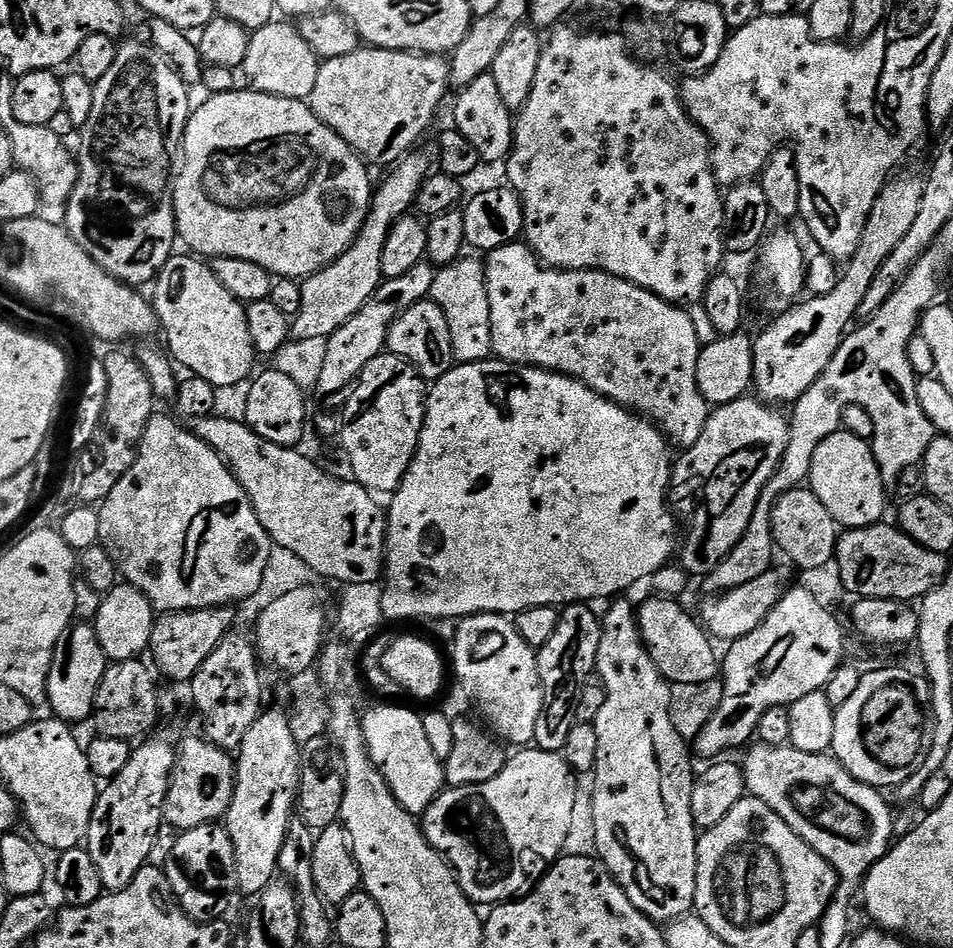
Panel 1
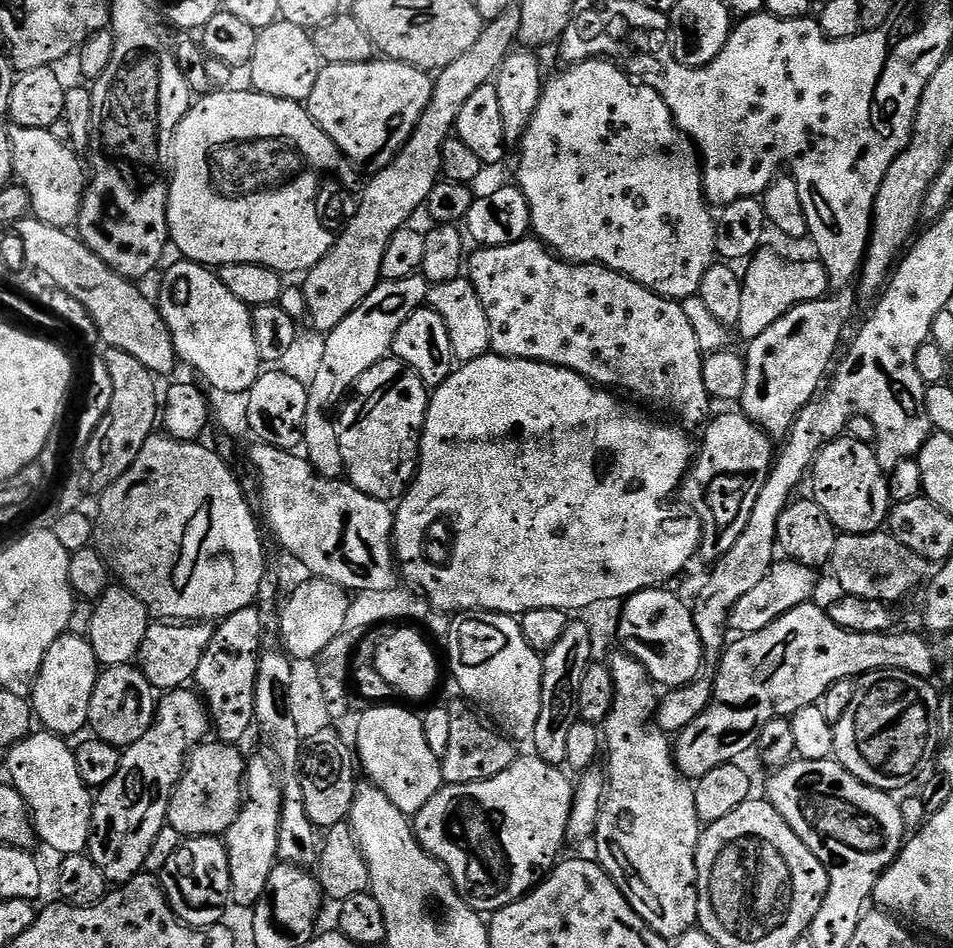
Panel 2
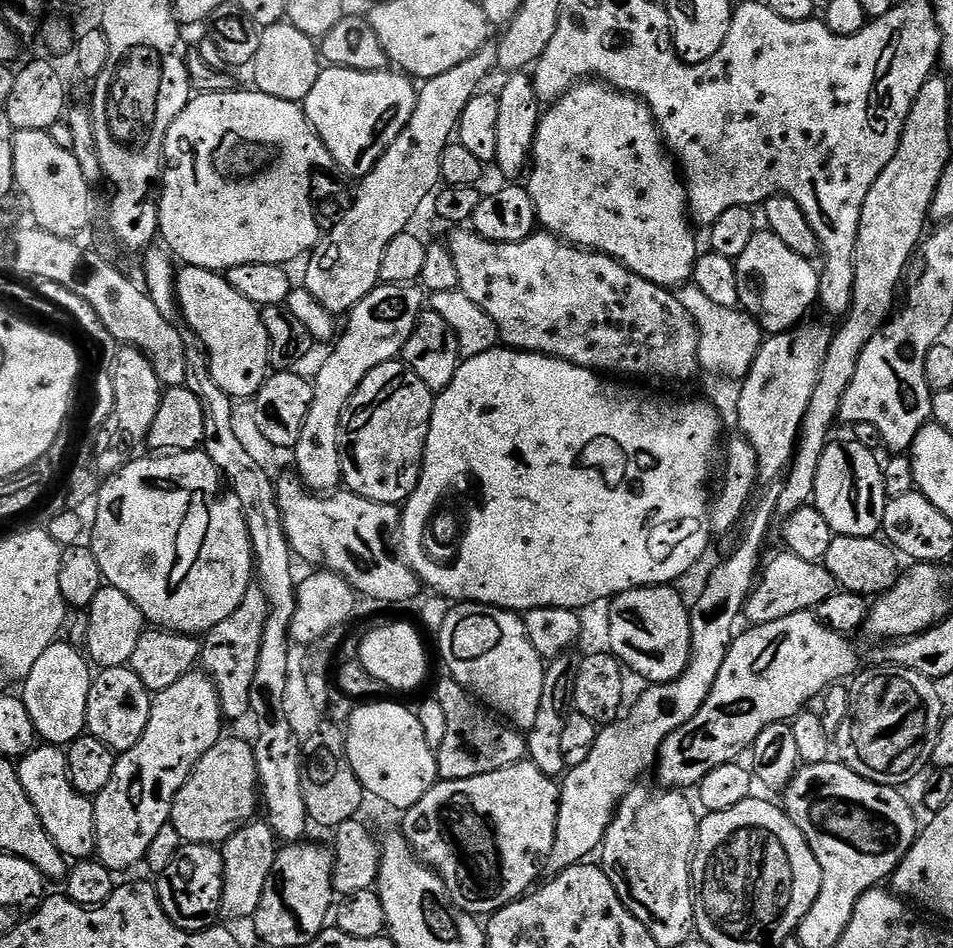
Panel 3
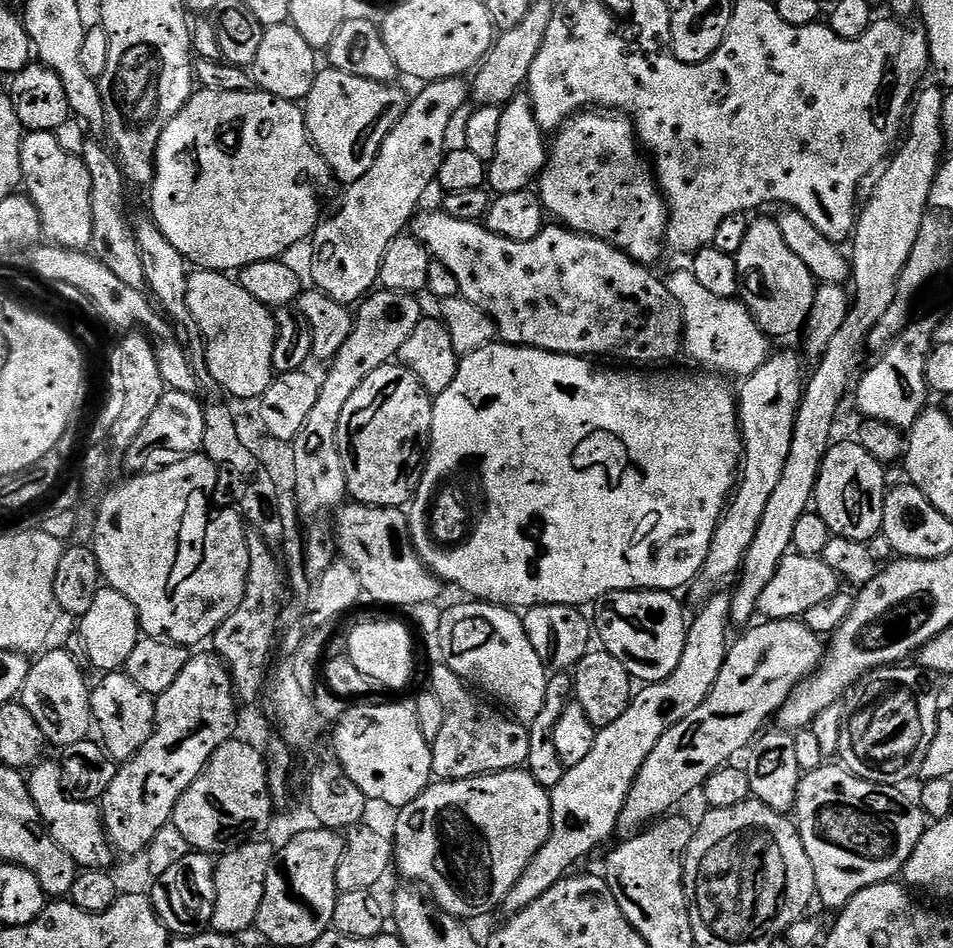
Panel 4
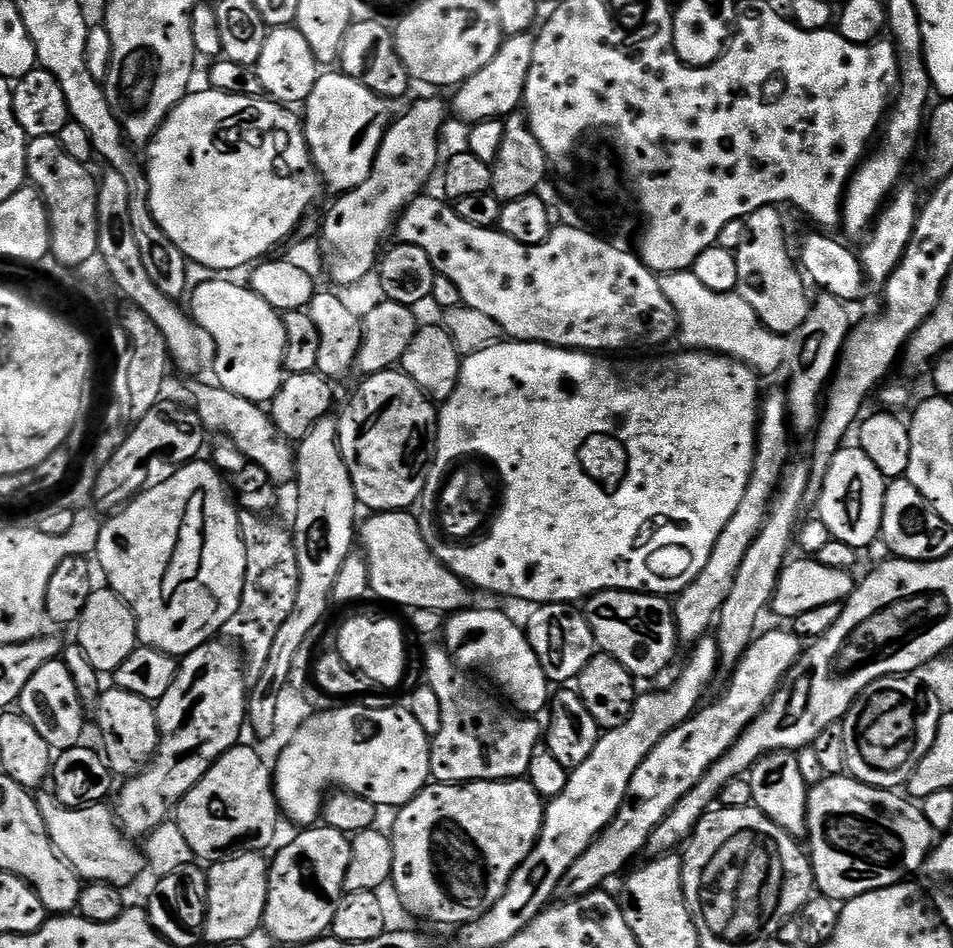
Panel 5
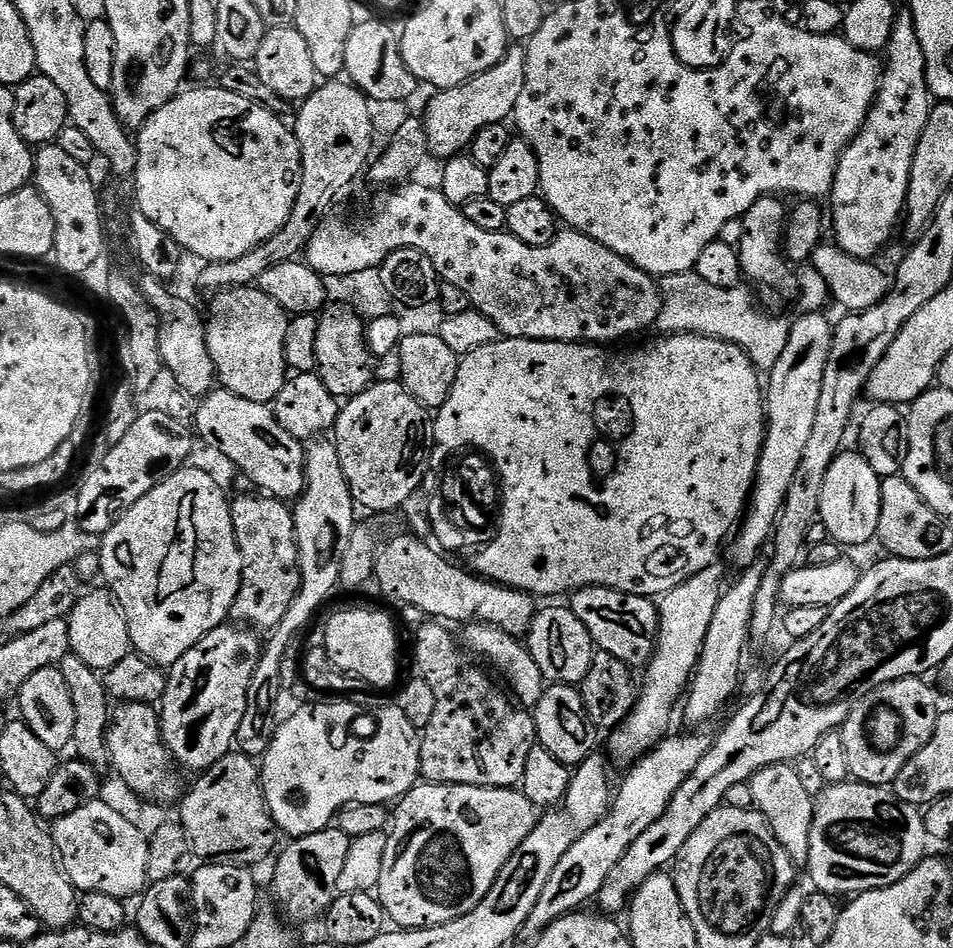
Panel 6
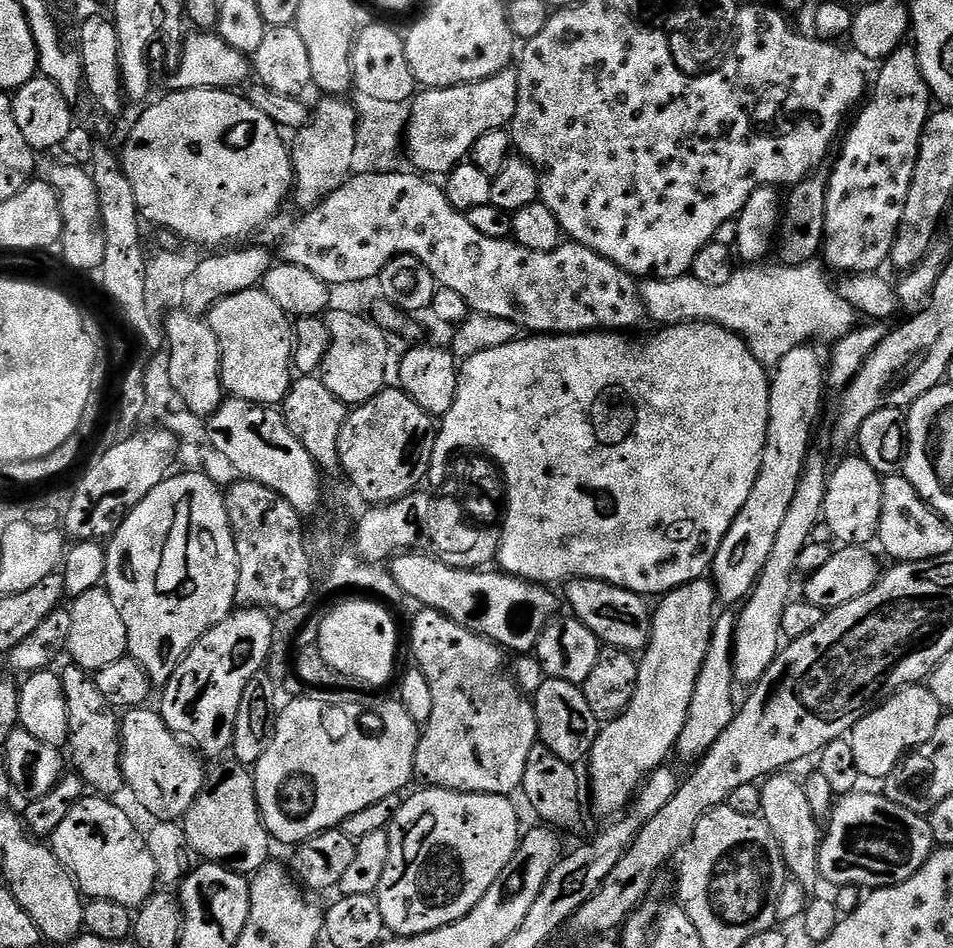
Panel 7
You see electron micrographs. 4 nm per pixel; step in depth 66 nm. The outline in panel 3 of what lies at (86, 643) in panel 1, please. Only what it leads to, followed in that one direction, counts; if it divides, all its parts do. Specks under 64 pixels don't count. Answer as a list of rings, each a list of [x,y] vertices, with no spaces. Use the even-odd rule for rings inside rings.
[[[57,642],[48,647],[46,654],[42,654],[38,662],[34,662],[34,670],[23,677],[22,699],[26,710],[30,710],[37,737],[45,745],[67,746],[79,736],[85,735],[88,726],[86,702],[90,698],[93,675],[89,657],[79,647],[67,642]]]

